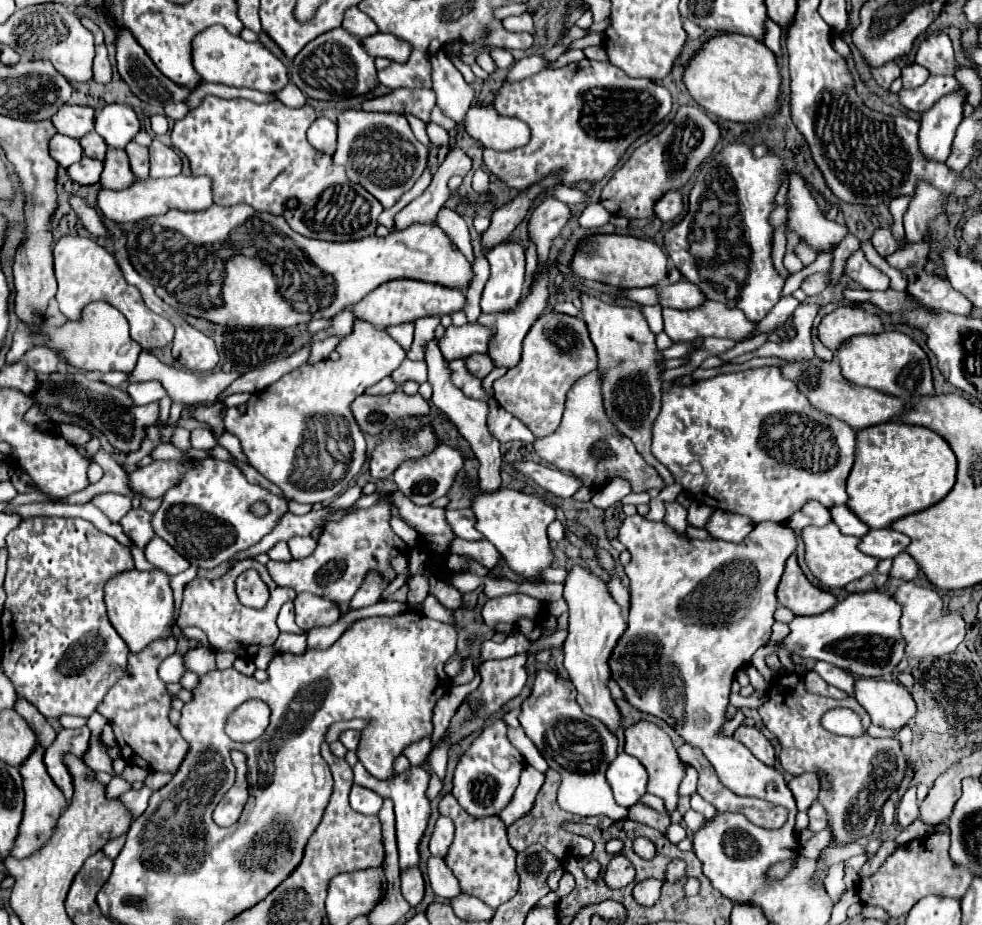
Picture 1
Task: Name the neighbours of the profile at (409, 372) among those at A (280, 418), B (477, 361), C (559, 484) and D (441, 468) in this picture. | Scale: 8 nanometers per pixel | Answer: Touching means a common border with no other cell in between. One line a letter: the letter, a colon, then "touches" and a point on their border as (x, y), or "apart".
A: touches (397, 367)
B: apart
C: apart
D: apart

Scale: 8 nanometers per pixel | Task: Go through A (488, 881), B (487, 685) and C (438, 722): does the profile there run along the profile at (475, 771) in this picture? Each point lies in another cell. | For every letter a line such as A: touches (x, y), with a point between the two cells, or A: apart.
A: touches (467, 812)
B: touches (486, 724)
C: apart

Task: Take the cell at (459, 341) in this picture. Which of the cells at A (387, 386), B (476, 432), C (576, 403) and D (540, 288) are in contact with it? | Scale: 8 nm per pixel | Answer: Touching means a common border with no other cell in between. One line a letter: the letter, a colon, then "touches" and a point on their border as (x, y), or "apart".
A: apart
B: touches (440, 351)
C: apart
D: touches (489, 334)

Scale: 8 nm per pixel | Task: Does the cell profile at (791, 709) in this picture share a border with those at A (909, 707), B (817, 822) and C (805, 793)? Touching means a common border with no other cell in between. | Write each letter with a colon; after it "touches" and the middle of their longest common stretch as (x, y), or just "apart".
A: touches (863, 708)
B: touches (825, 811)
C: touches (805, 772)

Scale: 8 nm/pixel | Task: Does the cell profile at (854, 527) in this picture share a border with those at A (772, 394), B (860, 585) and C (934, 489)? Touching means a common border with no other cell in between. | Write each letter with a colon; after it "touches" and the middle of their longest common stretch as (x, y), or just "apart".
A: touches (837, 505)
B: apart
C: touches (857, 516)

